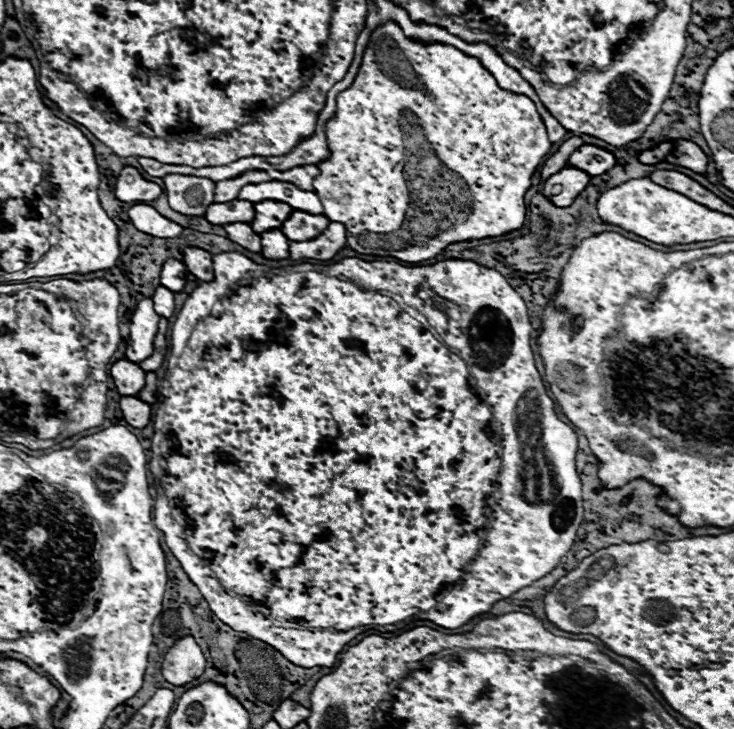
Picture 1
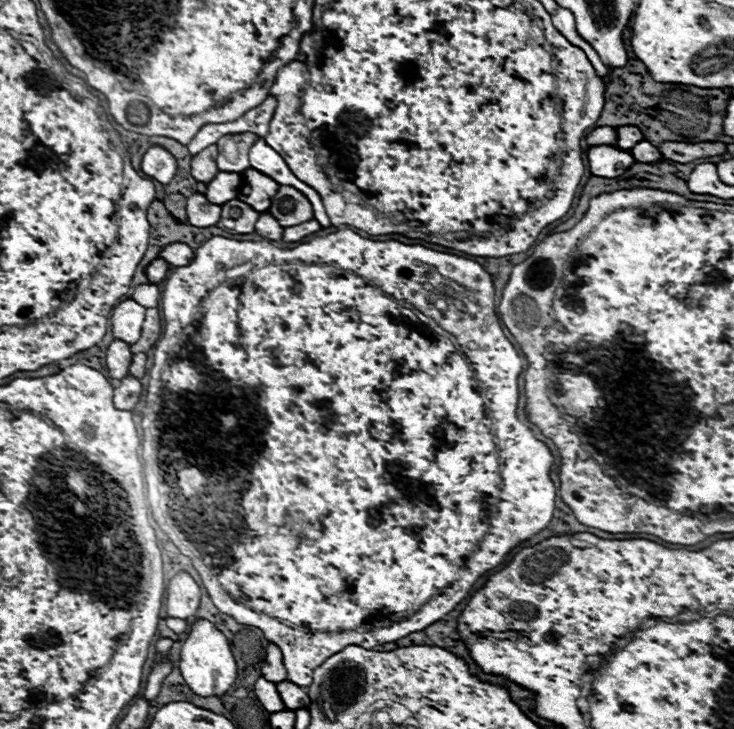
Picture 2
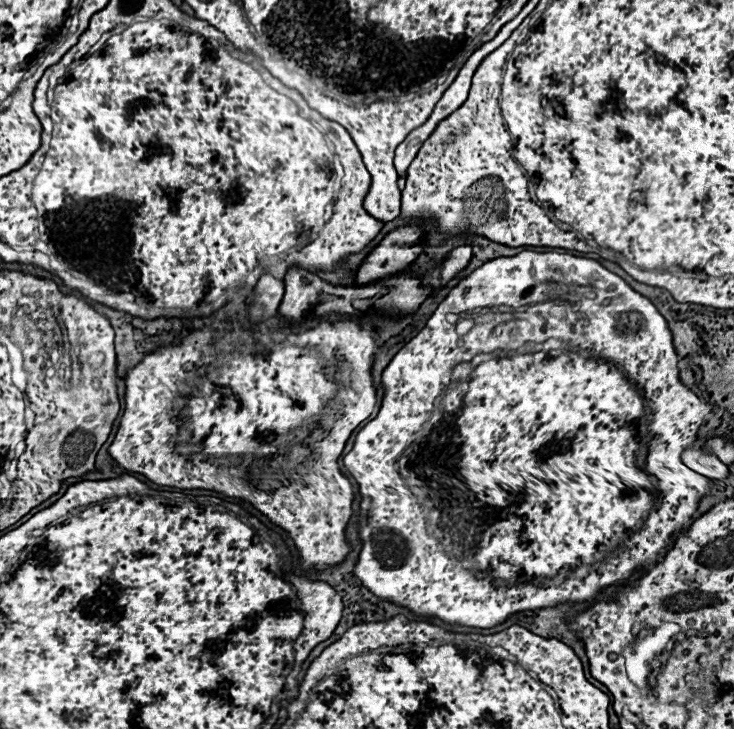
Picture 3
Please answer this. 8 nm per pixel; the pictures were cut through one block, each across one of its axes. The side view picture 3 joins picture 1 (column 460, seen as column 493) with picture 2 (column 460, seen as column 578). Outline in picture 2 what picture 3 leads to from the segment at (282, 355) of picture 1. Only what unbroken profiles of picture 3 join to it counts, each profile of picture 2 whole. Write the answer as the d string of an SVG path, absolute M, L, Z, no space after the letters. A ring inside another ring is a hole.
M340 230L340 232L334 232L334 234L328 234L328 236L320 236L320 238L314 238L308 243L300 243L295 248L276 248L268 242L244 242L244 240L230 240L230 238L222 238L222 236L214 236L210 238L208 242L204 242L196 252L196 266L180 266L180 268L174 268L172 274L168 276L166 280L166 286L164 286L164 292L162 292L162 312L164 312L164 332L160 336L160 340L156 342L154 346L154 366L150 370L150 384L148 384L148 390L146 390L146 408L142 410L142 460L144 460L144 474L146 474L146 482L148 482L148 504L150 504L150 510L152 510L152 516L156 520L156 524L160 526L160 530L174 542L174 546L178 546L178 550L182 554L186 554L194 568L198 570L202 582L204 582L204 588L210 592L212 596L212 602L226 614L230 614L232 618L236 618L236 622L242 622L244 626L256 626L264 632L264 636L274 642L280 650L282 650L282 656L284 656L284 666L286 666L286 672L288 672L288 680L294 682L296 686L302 686L302 688L308 688L312 684L312 674L314 670L324 664L324 660L328 660L332 654L344 650L346 646L362 646L366 650L372 650L374 646L378 644L386 644L386 642L394 642L394 640L400 640L404 636L412 634L412 632L418 632L418 630L424 630L426 626L438 622L442 616L446 616L450 610L454 610L456 604L460 604L472 584L484 574L488 572L490 568L498 566L504 556L514 548L518 546L520 542L528 540L530 536L538 534L540 530L546 528L546 524L552 520L552 514L554 514L554 500L556 500L556 486L554 482L550 480L550 468L552 468L552 462L554 462L554 456L550 454L548 446L540 440L534 438L532 430L526 428L518 418L516 418L516 408L518 408L518 396L520 396L520 390L518 390L518 378L520 378L520 372L522 372L522 358L518 356L516 348L512 346L512 342L504 336L502 328L500 328L500 322L498 322L498 314L496 314L496 304L494 304L494 286L492 286L492 278L484 272L484 268L480 264L476 264L474 260L468 260L468 258L460 258L460 256L454 256L454 254L444 254L444 252L436 252L436 250L430 250L430 248L424 248L424 246L408 246L408 244L402 244L402 242L396 242L396 240L388 240L388 242L374 242L374 240L366 240L362 236L358 236L356 232L352 230ZM296 260L304 260L308 262L310 266L300 266L300 264L290 264L290 262L296 262ZM244 262L252 262L254 268L260 268L260 266L266 266L257 270L251 271L246 277L234 280L222 280L222 276L226 277L228 268L234 268L234 266L240 266ZM392 278L426 278L426 290L422 292L410 292L410 302L432 302L436 306L436 310L419 310L424 315L431 317L436 320L446 332L450 332L452 336L456 336L458 340L458 350L464 354L460 354L456 350L456 346L448 340L448 338L442 338L438 334L434 334L424 322L420 322L412 310L408 308L402 308L396 300L390 298L390 282ZM428 286L442 286L446 288L444 292L460 292L460 296L464 296L464 302L472 302L472 310L448 310L448 298L438 294L438 292L432 292ZM478 380L482 380L486 384L486 406L484 406L484 398L480 396L480 390L478 390ZM228 414L234 414L234 418L238 418L236 426L232 430L226 428L226 424L222 424L222 420L214 420L214 418L222 418L222 416L228 416ZM358 626L374 626L374 630L368 630L368 632L354 632Z

